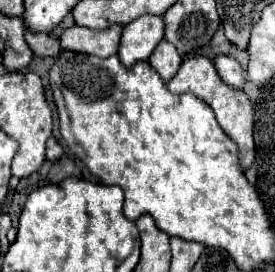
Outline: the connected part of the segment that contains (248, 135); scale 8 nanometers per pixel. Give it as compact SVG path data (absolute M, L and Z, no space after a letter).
M206 56L186 58L182 62L180 70L176 72L176 76L172 80L168 80L168 90L172 94L190 92L190 94L198 96L200 100L204 100L214 110L216 120L222 126L222 130L238 146L238 156L240 156L242 170L248 170L250 168L250 164L254 162L254 152L256 152L256 146L254 146L254 108L252 108L248 96L244 94L244 90L230 88L228 84L224 84L220 80L220 76L216 74L216 68L214 68L212 60L206 58Z

